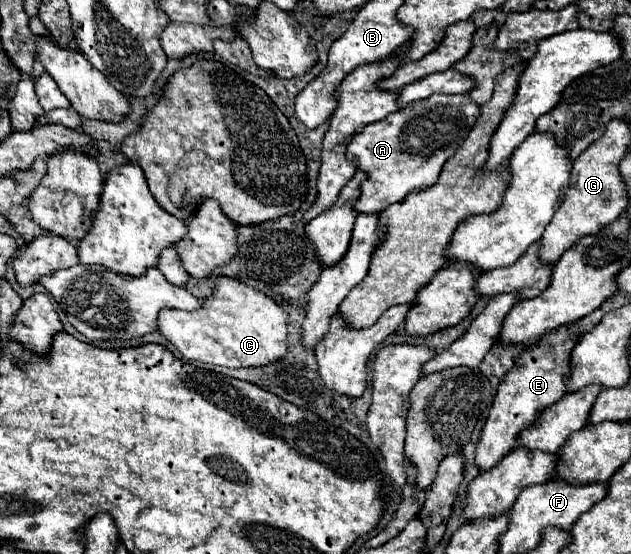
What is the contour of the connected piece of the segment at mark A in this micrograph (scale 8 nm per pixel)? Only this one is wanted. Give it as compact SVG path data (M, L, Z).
M433 94L431 98L411 102L395 114L365 126L347 146L347 158L355 160L359 170L369 174L369 180L361 184L361 198L355 210L359 214L381 212L401 202L407 194L433 186L447 158L451 158L467 138L479 112L481 108L469 94Z

